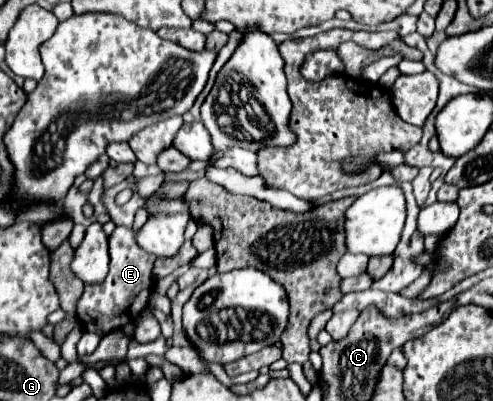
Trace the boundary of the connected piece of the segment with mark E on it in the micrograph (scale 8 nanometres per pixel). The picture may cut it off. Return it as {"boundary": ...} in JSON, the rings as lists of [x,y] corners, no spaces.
{"boundary":[[[118,226],[110,236],[110,272],[104,282],[94,286],[84,286],[84,294],[78,300],[78,322],[84,332],[94,332],[106,336],[112,330],[134,324],[154,292],[154,262],[156,256],[144,252],[136,240],[134,230]]]}

